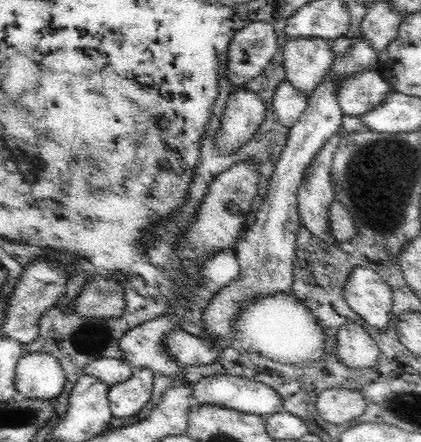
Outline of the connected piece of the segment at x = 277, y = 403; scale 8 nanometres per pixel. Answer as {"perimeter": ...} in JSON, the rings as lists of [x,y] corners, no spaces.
{"perimeter":[[[236,375],[201,377],[193,383],[193,403],[211,403],[263,417],[282,411],[280,395],[262,383]]]}

